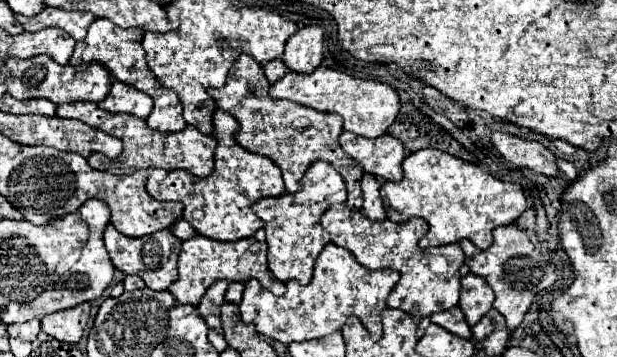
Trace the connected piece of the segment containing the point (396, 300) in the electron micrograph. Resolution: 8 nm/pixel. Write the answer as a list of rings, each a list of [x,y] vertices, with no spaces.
[[[333,205],[333,242],[335,245],[341,245],[345,249],[349,249],[357,261],[367,267],[367,269],[397,269],[401,273],[401,281],[397,283],[397,287],[391,291],[387,305],[391,309],[401,309],[411,317],[431,317],[437,311],[447,311],[451,307],[455,307],[459,303],[459,289],[461,289],[461,275],[459,275],[459,267],[465,261],[465,255],[461,251],[459,245],[443,245],[443,247],[435,247],[431,249],[431,253],[427,255],[427,251],[423,251],[417,243],[419,239],[427,233],[427,223],[423,219],[411,219],[407,223],[391,223],[391,221],[371,221],[367,219],[361,211],[353,211],[347,205]]]

